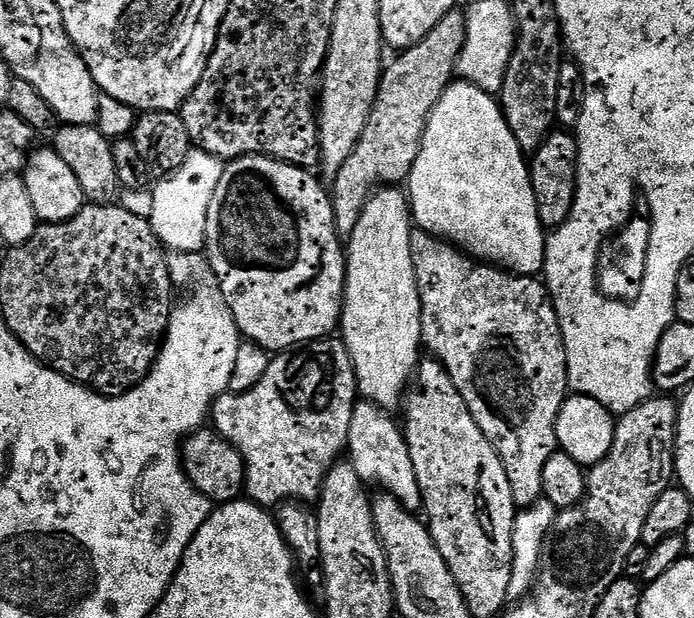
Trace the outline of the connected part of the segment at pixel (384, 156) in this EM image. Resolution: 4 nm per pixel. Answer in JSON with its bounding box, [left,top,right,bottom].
[330,7,468,237]

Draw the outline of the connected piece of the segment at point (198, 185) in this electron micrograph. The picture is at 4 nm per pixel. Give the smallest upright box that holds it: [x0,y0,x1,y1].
[148,148,225,253]

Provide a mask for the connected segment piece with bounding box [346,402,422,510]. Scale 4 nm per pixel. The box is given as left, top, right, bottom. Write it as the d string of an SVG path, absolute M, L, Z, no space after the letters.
M357 403L354 414L350 418L346 456L354 466L354 470L358 470L365 485L377 484L387 495L401 500L405 508L416 510L422 504L418 474L414 474L414 462L410 462L410 450L408 443L404 441L401 425L397 421L395 424L388 416L391 415L376 404Z

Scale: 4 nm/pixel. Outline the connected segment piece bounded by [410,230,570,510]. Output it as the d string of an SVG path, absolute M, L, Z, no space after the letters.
M413 231L410 238L410 254L414 258L414 274L416 275L416 285L420 295L420 339L423 347L427 351L429 348L432 351L429 353L439 360L440 365L448 371L454 386L458 386L458 394L462 394L462 402L466 402L474 422L478 422L478 430L482 430L482 434L486 434L490 446L494 446L494 450L500 455L500 461L506 470L506 478L510 478L510 490L514 494L517 509L529 508L531 504L538 503L543 497L542 469L558 450L556 423L564 401L570 395L564 335L560 329L560 319L556 313L556 308L552 305L552 297L548 295L547 287L537 277L517 276L503 268L481 262L465 254L455 244L450 244L447 240L441 240L438 236L432 236L428 232Z

